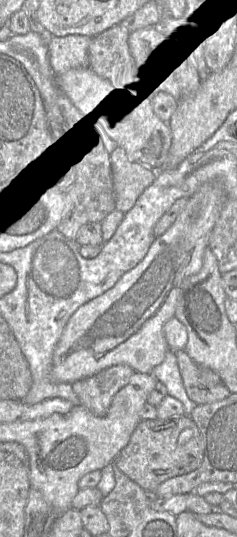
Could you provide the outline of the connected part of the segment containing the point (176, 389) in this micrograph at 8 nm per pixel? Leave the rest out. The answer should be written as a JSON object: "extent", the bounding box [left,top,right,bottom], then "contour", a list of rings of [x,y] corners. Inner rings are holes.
{"extent":[150,350,198,415],"contour":[[[168,350],[164,361],[157,365],[150,374],[167,388],[170,396],[183,404],[185,414],[189,415],[198,406],[187,396],[174,351]]]}

